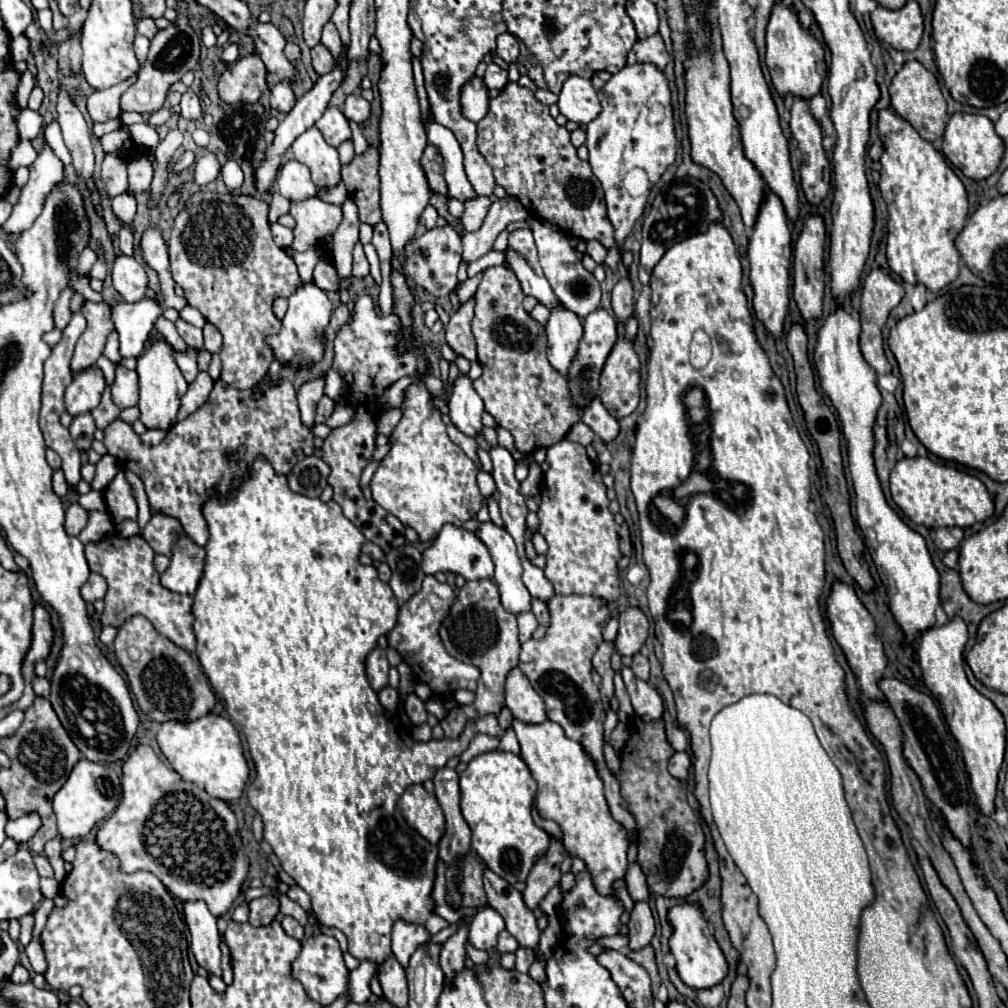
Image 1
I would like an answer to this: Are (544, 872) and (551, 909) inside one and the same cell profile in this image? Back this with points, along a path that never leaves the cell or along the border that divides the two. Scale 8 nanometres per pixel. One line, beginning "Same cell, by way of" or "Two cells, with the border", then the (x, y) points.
Two cells, with the border (539, 906), (539, 904), (543, 901), (546, 895), (550, 892), (550, 889), (553, 889), (560, 882)

